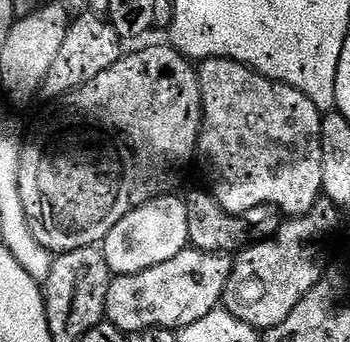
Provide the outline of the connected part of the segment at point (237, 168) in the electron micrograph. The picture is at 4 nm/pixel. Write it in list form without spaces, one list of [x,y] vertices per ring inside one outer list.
[[[205,58],[198,63],[197,73],[199,75],[199,91],[203,101],[203,124],[199,131],[199,145],[197,147],[198,161],[203,161],[203,170],[207,173],[206,185],[211,195],[231,214],[249,214],[253,208],[265,206],[283,211],[287,216],[298,216],[308,214],[310,210],[316,209],[318,198],[323,194],[323,181],[321,180],[321,152],[323,151],[323,114],[297,88],[289,84],[281,84],[272,78],[261,76],[255,70],[249,69],[245,64],[234,62],[228,58]]]

